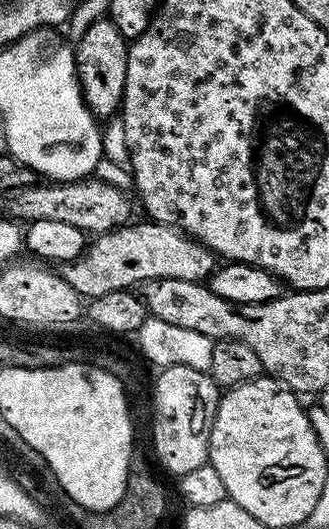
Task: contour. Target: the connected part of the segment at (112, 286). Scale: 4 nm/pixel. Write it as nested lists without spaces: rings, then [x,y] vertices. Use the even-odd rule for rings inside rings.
[[[134,221],[106,234],[96,235],[75,261],[60,267],[61,278],[71,284],[82,299],[88,300],[106,292],[137,288],[159,280],[205,282],[213,273],[215,256],[203,243],[164,222],[144,221]]]

